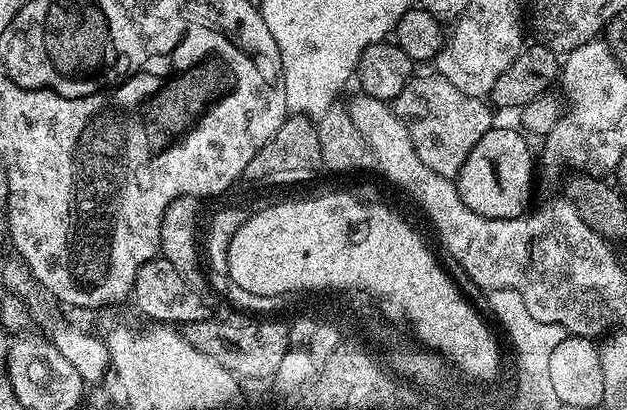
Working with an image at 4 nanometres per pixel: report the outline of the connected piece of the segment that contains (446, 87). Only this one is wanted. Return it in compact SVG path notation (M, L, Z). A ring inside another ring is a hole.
M430 73L424 78L412 77L411 82L405 84L405 88L401 88L401 92L395 97L393 109L405 124L405 128L409 128L409 136L417 148L417 156L421 156L421 164L433 168L433 172L437 172L437 176L454 179L461 172L469 152L473 152L477 140L481 140L481 136L485 136L485 132L491 130L493 110L483 98L469 96L465 92L461 92L461 88L457 88L457 84L449 84L449 80L439 77L438 73Z

